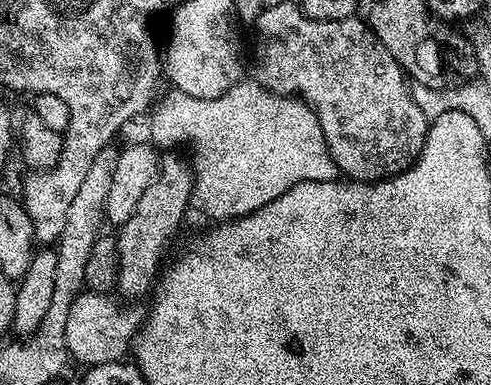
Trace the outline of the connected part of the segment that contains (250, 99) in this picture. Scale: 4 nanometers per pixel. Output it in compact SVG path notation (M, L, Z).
M242 79L237 84L231 86L227 91L223 91L221 95L215 98L199 98L192 97L186 93L178 93L169 91L169 94L162 96L160 100L153 105L151 116L153 115L153 137L152 140L161 147L173 147L176 141L189 141L189 145L193 148L193 157L191 156L191 170L193 174L193 195L191 198L192 208L198 209L201 213L206 213L209 217L214 217L214 222L231 221L234 217L245 217L248 213L254 213L259 207L263 207L267 203L271 203L275 199L279 199L279 195L286 193L293 185L298 185L304 181L332 181L335 177L335 166L327 143L323 139L323 131L319 127L319 119L313 111L313 106L298 99L293 95L284 93L273 93L270 89L265 89L258 85L256 80Z

